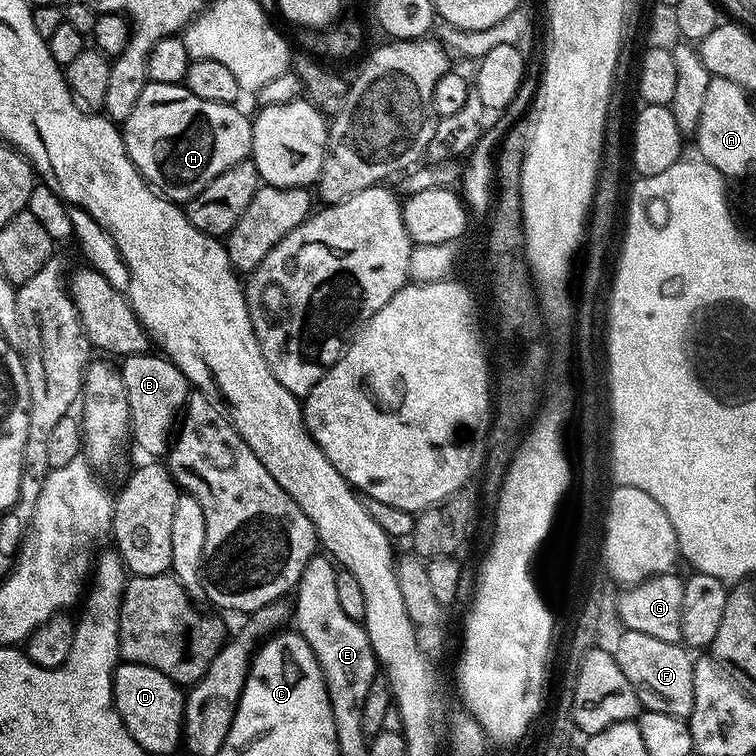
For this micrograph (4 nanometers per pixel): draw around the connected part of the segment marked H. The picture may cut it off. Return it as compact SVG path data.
M145 83L130 118L122 122L126 154L161 196L173 202L193 200L222 170L249 159L252 121L238 109L230 104L206 102L206 98L190 94L183 83Z

